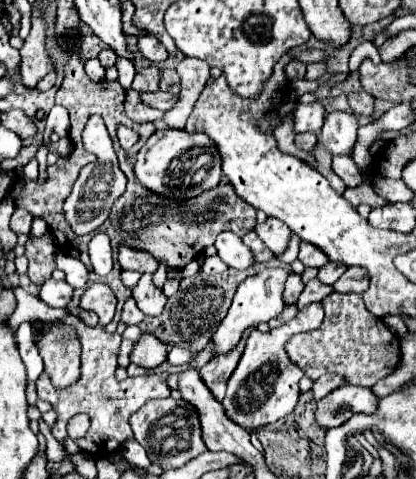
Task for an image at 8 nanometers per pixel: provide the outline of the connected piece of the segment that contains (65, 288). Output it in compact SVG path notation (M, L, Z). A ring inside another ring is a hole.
M46 280L40 289L38 297L52 308L66 308L72 300L74 288L66 280Z

